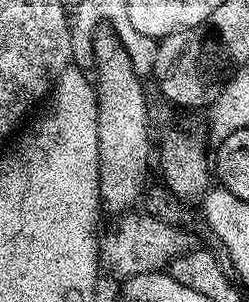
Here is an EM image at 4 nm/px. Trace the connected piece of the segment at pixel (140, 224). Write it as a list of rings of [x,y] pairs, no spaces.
[[[128,212],[119,219],[113,230],[103,231],[99,239],[100,261],[103,269],[117,274],[120,280],[139,274],[155,274],[163,271],[173,258],[180,258],[197,245],[190,231],[179,225],[164,223],[145,212]]]

